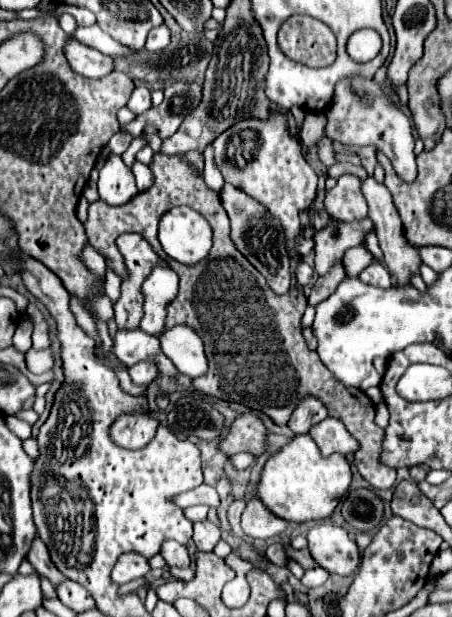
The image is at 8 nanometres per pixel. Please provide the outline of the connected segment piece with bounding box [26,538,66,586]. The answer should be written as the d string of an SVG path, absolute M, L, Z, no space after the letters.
M40 538L34 540L34 544L32 544L32 548L30 548L26 558L34 566L34 570L38 574L42 574L44 578L48 578L54 586L58 586L58 584L62 584L66 580L66 576L52 564L52 560L48 556L48 548L44 548L44 542Z

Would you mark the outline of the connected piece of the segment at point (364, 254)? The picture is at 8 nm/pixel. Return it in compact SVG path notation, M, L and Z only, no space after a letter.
M358 246L350 248L342 259L347 277L356 278L373 261L372 254L364 247Z

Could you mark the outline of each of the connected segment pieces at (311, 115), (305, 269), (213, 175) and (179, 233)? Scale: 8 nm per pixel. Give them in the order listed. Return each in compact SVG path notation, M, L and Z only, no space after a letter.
M304 112L304 122L300 126L300 140L306 146L316 144L316 140L320 140L324 136L324 116L322 112Z
M306 262L298 264L298 268L296 268L296 280L298 280L298 284L306 286L312 280L312 274L314 274L314 270Z
M208 146L204 150L204 158L206 158L206 166L204 166L204 182L216 192L216 194L222 194L222 184L224 184L224 178L220 174L220 170L216 168L216 164L212 162L212 146Z
M178 206L162 216L158 240L170 258L182 264L196 264L208 256L212 228L196 210Z

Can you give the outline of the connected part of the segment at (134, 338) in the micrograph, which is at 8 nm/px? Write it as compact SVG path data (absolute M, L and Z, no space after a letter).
M118 330L116 338L114 338L114 354L126 366L132 366L140 360L152 360L152 362L156 362L160 372L164 372L168 376L178 374L176 366L162 354L160 340L156 336L148 336L146 332L140 332L140 330L132 330L132 332Z

